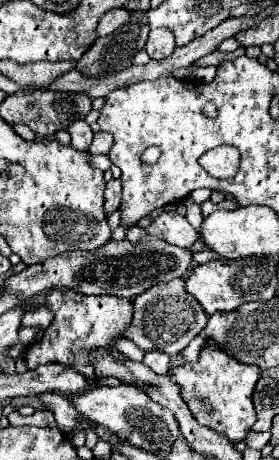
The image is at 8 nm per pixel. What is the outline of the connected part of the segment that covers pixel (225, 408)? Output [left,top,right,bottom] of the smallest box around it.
[173,346,261,444]

